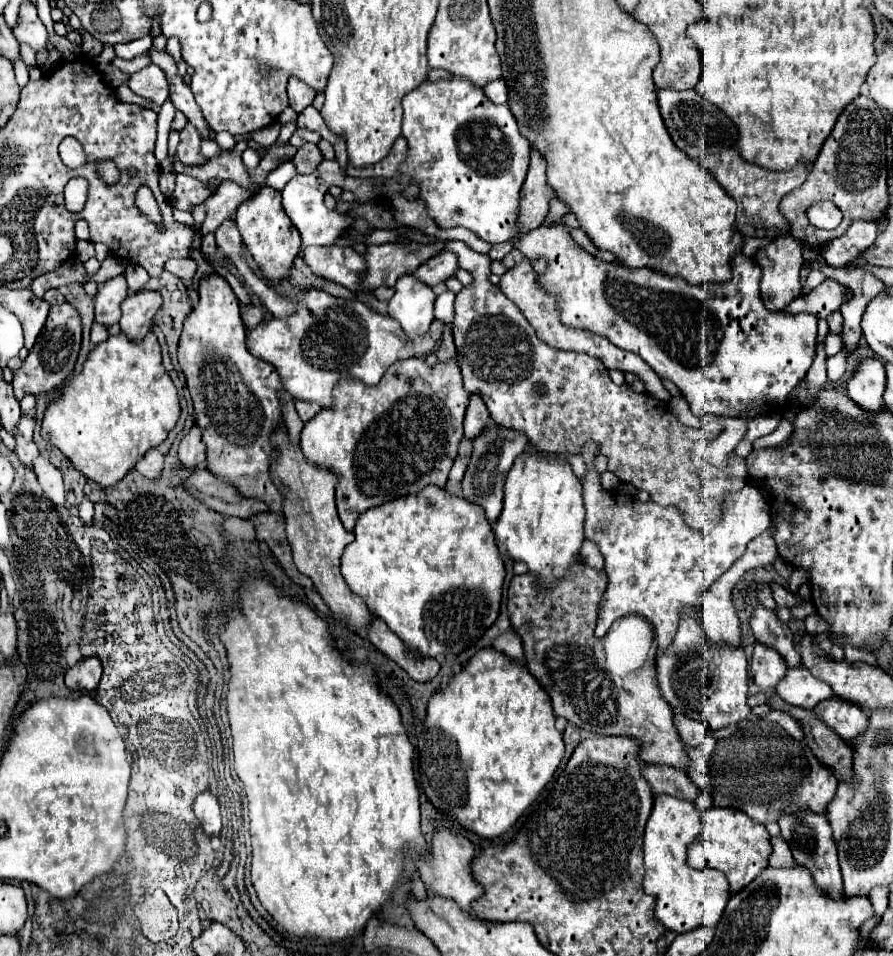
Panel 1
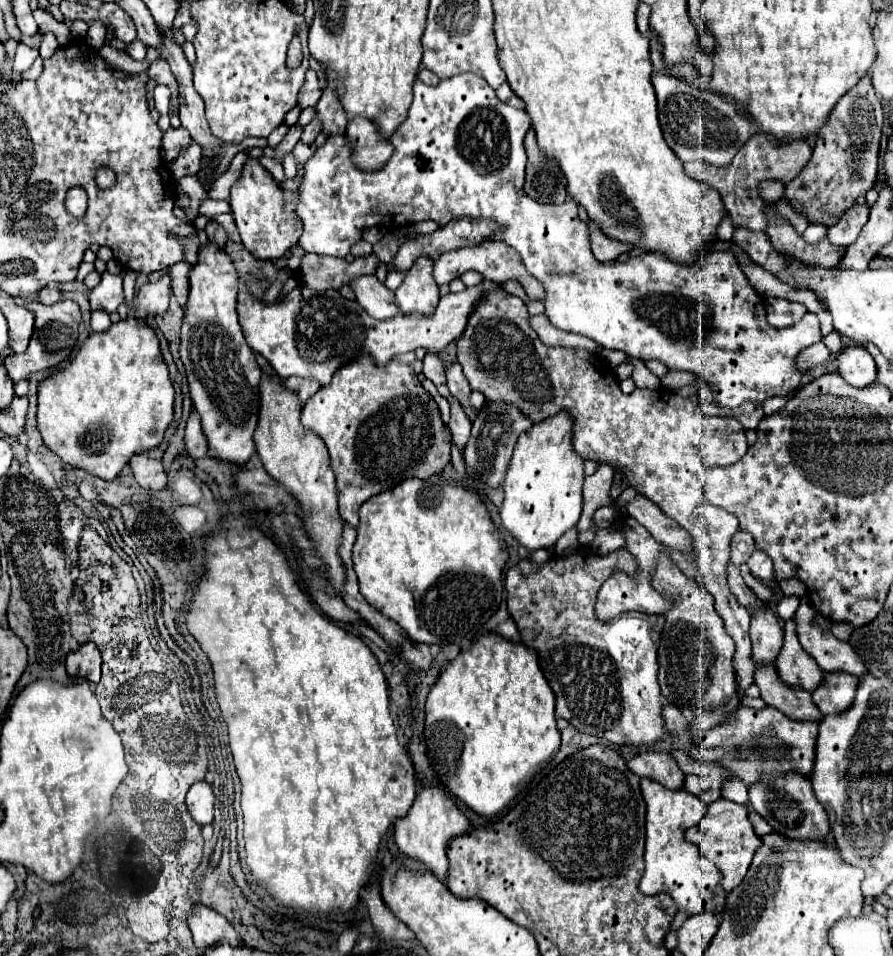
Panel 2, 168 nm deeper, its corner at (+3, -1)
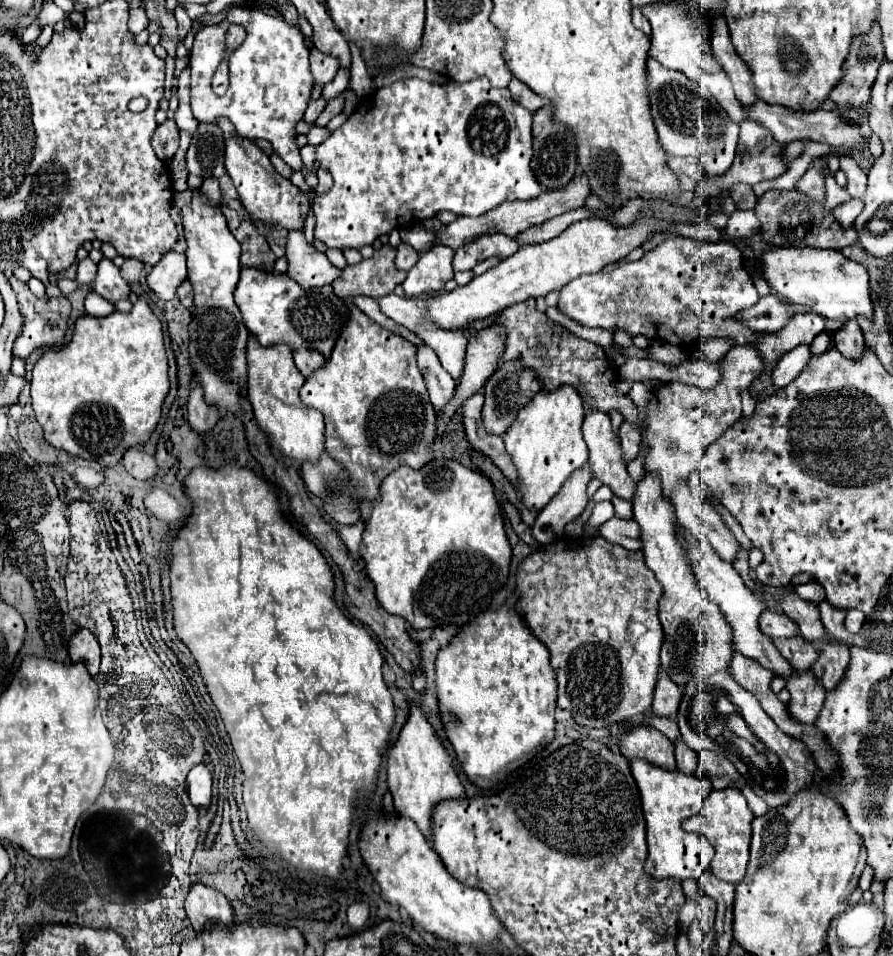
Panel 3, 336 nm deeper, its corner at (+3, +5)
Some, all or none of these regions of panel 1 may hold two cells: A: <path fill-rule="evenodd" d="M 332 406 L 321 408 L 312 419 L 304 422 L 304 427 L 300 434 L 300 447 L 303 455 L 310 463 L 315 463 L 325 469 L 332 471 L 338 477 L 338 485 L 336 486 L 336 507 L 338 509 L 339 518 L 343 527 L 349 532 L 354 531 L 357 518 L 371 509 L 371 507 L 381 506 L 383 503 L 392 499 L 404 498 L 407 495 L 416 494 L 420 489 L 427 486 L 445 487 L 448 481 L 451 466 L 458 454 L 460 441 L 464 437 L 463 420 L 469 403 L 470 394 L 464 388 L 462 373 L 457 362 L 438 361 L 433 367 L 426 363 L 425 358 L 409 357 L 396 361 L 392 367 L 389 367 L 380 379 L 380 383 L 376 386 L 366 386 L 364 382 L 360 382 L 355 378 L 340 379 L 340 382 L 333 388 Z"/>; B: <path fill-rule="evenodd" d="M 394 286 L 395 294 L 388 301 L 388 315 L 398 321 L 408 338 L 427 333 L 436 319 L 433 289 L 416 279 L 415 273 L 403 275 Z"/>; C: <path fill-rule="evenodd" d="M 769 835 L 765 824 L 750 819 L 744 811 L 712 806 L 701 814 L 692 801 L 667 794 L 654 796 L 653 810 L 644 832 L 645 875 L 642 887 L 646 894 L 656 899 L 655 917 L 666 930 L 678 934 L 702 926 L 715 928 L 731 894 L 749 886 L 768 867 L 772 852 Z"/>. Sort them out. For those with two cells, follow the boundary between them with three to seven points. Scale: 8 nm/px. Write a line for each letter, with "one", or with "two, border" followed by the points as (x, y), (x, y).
A: one
B: one
C: two, border (703, 814), (701, 830), (687, 847), (686, 862), (695, 868), (720, 870), (732, 892)

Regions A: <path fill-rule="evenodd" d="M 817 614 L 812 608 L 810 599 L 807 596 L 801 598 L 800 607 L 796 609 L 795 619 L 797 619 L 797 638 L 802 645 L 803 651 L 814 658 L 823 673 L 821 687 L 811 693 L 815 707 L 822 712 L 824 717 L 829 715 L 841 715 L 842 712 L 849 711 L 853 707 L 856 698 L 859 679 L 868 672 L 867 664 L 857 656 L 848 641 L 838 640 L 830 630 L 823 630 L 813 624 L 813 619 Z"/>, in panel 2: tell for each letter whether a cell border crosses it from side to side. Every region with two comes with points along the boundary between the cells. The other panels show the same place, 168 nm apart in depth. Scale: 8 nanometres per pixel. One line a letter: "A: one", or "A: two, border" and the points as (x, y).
A: two, border (823, 673), (846, 672), (858, 679)

